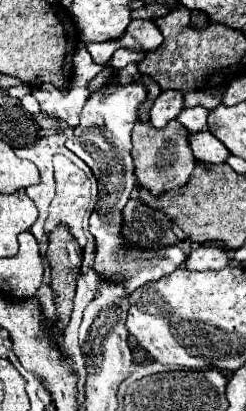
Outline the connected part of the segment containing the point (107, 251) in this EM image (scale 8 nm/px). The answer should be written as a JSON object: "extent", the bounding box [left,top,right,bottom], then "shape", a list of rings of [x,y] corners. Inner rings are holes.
{"extent":[67,83,185,293],"shape":[[[129,83],[129,85],[105,85],[105,89],[99,89],[93,93],[83,111],[81,111],[81,123],[75,127],[75,137],[67,141],[67,147],[83,159],[93,175],[99,181],[99,199],[91,213],[89,229],[97,243],[97,257],[95,257],[95,269],[105,279],[123,283],[129,293],[133,293],[137,287],[157,281],[163,275],[173,273],[177,267],[185,263],[185,253],[173,245],[165,247],[161,251],[139,251],[125,247],[121,241],[121,209],[131,197],[131,191],[137,185],[135,167],[131,159],[131,131],[133,125],[139,119],[139,107],[147,99],[147,89],[141,83]]]}

